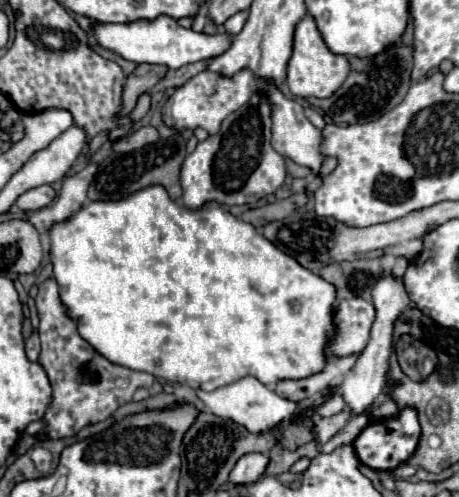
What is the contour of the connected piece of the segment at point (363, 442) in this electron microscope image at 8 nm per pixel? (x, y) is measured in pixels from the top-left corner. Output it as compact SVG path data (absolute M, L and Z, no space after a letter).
M401 408L399 414L391 416L391 418L383 418L383 420L377 420L373 424L369 424L353 442L353 448L355 448L355 454L357 458L373 468L373 470L381 470L381 472L393 472L397 466L401 466L403 462L407 462L413 452L417 450L417 444L419 444L419 438L421 438L421 426L419 426L419 416L417 416L417 410L415 408Z

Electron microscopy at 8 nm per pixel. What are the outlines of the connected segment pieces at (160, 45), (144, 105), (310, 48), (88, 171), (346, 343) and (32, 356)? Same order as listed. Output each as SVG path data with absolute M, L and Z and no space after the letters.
M159 16L153 20L139 18L139 20L133 20L127 24L105 24L105 22L101 24L101 22L97 22L89 34L95 38L95 42L101 48L121 56L123 60L129 60L135 64L141 64L141 62L161 64L167 68L181 68L183 64L189 64L189 62L197 62L197 60L203 60L209 56L219 56L231 46L231 36L197 34L189 28L179 26L169 16Z
M145 92L145 94L141 94L141 98L137 100L137 104L135 104L133 112L129 114L131 122L133 122L133 124L137 124L137 122L139 122L139 120L149 112L149 108L151 108L151 94L149 94L149 92Z
M307 14L301 24L297 24L295 30L295 44L293 44L293 56L289 60L287 68L287 88L297 98L315 96L315 98L329 98L347 78L349 74L349 62L347 56L337 56L327 50L327 44L321 38L321 32L313 20L311 14Z
M91 164L85 170L81 170L79 174L65 178L61 194L55 200L55 204L49 206L49 208L45 208L45 210L33 212L31 218L29 218L29 222L43 236L47 236L53 224L69 220L75 212L79 212L79 208L83 208L87 204L87 188L89 188L95 172L97 172L97 166Z
M353 298L341 300L335 310L337 334L327 348L329 358L341 358L359 352L369 344L371 326L375 322L375 308L369 300Z
M33 332L27 340L25 340L25 352L27 352L27 358L31 362L37 362L39 358L39 352L41 352L41 342L39 342L39 334Z

